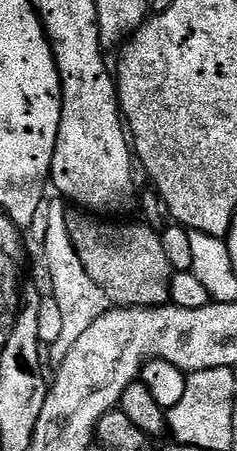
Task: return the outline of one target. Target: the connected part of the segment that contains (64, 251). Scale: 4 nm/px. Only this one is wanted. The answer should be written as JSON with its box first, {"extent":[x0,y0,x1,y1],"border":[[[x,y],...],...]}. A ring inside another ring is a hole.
{"extent":[44,200,110,367],"border":[[[56,200],[44,211],[45,214],[45,262],[49,265],[49,278],[53,281],[53,290],[51,297],[55,304],[59,304],[59,309],[63,315],[63,328],[60,331],[59,340],[48,347],[47,358],[53,361],[54,367],[63,364],[67,352],[71,352],[71,344],[99,320],[106,310],[110,309],[110,303],[105,298],[104,292],[95,281],[91,280],[87,274],[83,262],[80,260],[75,248],[72,246],[71,236],[68,235],[67,206],[64,201]],[[65,206],[66,208],[65,208]]]}

